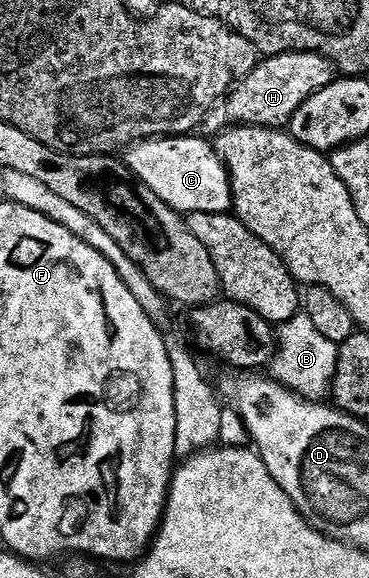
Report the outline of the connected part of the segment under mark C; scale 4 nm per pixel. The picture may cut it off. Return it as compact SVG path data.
M193 134L181 137L163 137L160 139L143 139L125 152L124 163L129 174L137 182L143 183L152 193L168 204L173 211L189 217L192 213L216 213L225 215L234 206L234 190L230 187L230 173L226 162L218 156L215 144L206 139L194 139Z

